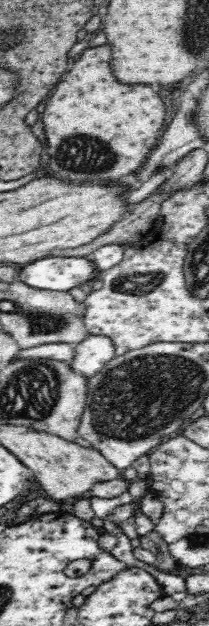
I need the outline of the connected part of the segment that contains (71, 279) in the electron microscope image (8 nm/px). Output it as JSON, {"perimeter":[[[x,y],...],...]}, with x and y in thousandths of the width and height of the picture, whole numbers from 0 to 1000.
{"perimeter":[[[426,411],[196,412],[100,427],[91,447],[196,463],[330,466],[392,460],[421,465],[478,436]]]}

